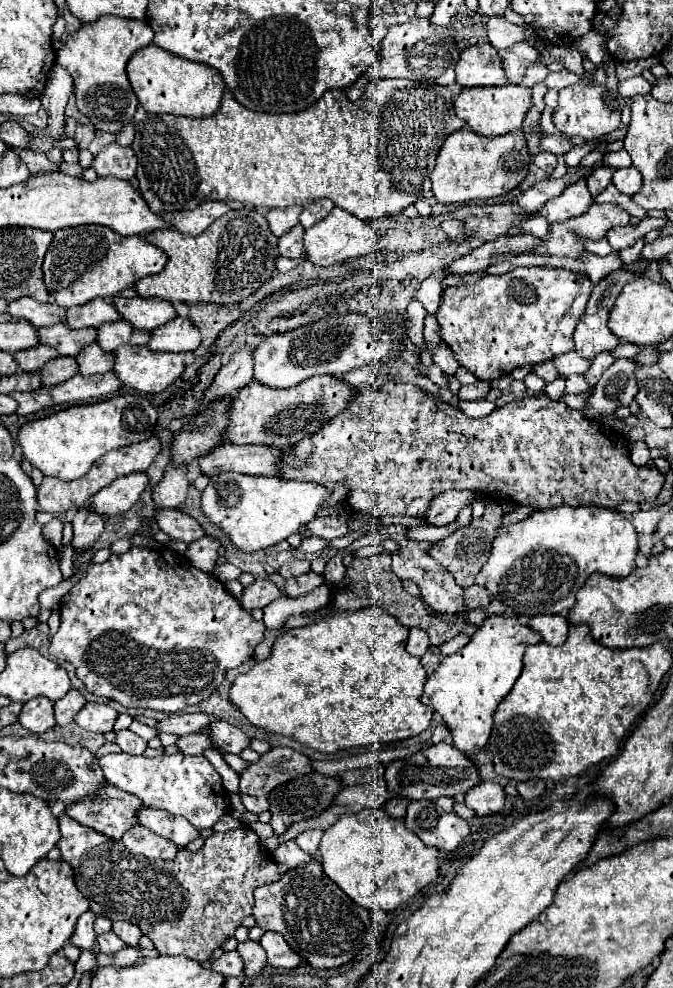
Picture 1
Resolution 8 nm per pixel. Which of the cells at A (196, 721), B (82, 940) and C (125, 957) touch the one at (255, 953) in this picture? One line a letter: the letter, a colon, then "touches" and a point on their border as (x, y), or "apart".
A: apart
B: apart
C: apart

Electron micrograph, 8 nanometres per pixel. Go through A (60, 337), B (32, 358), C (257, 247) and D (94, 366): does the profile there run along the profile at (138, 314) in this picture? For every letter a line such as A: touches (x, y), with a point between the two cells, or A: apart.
A: apart
B: apart
C: touches (154, 297)
D: apart

